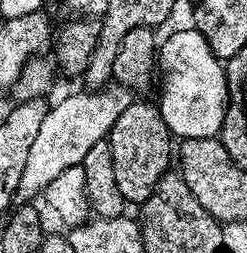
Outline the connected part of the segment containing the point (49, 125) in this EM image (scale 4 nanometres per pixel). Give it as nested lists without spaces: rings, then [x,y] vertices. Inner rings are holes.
[[[115,81],[96,90],[82,91],[81,95],[68,95],[61,103],[53,102],[49,106],[38,129],[38,137],[34,137],[34,145],[30,145],[30,157],[26,157],[26,165],[22,169],[18,190],[21,200],[35,200],[35,195],[37,197],[45,191],[50,181],[63,170],[83,164],[87,151],[98,145],[98,141],[108,138],[114,121],[118,121],[118,117],[122,117],[134,102],[133,92]]]

